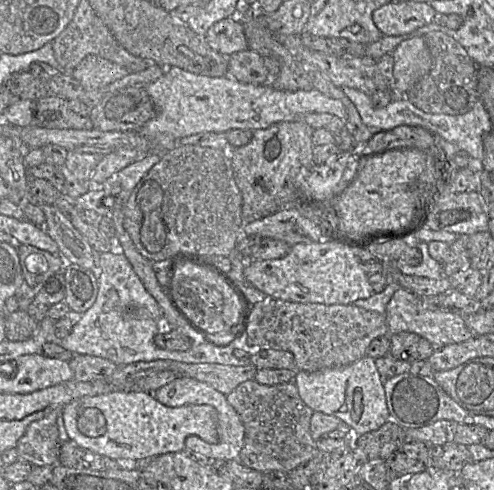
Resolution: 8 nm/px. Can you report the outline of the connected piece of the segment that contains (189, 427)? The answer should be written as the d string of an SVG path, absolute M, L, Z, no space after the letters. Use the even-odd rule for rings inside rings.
M136 389L115 390L73 400L63 407L62 419L67 438L78 448L113 461L143 461L182 452L188 436L197 436L209 444L218 443L218 413L213 406L167 407L154 394Z

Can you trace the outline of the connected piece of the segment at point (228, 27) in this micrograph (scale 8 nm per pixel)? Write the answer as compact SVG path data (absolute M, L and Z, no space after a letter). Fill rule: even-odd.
M238 17L225 18L213 24L204 40L213 50L226 57L248 49L244 28Z

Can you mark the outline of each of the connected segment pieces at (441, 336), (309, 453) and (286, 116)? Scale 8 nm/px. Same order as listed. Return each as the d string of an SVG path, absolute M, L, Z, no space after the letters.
M401 287L396 290L390 299L385 315L388 335L399 332L416 333L427 339L434 347L434 350L449 344L461 343L474 337L474 334L466 326L463 315L439 309L430 309L421 297Z
M254 379L247 380L226 397L245 428L244 446L238 458L244 466L262 473L289 473L320 453L310 433L314 411L302 401L294 380L271 386L260 384Z
M167 67L159 79L144 88L155 107L155 115L138 130L147 138L161 133L180 139L203 132L226 133L233 129L255 131L279 122L297 121L308 113L329 113L346 119L346 109L340 100L330 98L314 88L276 90L270 85L240 83L229 76L198 75L177 67Z

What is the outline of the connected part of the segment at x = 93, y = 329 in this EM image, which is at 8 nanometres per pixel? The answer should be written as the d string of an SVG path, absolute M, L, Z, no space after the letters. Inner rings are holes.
M116 247L104 253L96 254L96 272L98 292L92 306L76 317L72 332L63 339L49 333L47 342L52 342L73 354L91 355L107 359L117 366L136 362L172 360L183 363L217 363L231 366L248 366L250 359L239 359L233 354L237 348L244 347L244 336L226 346L217 346L206 340L192 345L185 351L171 351L158 348L154 337L163 327L162 311L134 272L131 264Z

